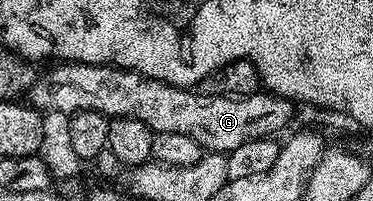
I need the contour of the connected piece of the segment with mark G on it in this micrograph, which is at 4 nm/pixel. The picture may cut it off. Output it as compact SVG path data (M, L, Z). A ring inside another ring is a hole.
M64 62L62 64L55 64L48 74L40 73L34 84L29 91L30 105L34 106L36 110L40 112L48 112L47 110L56 110L59 114L64 116L70 116L77 112L101 112L106 118L132 118L133 120L141 120L141 124L145 124L155 134L161 132L181 132L181 136L189 136L189 140L197 140L197 144L201 144L201 148L205 152L212 154L222 154L224 156L230 154L233 148L241 148L241 144L249 144L249 140L257 140L258 138L269 138L278 135L278 130L283 130L291 122L291 109L293 109L293 103L289 98L278 98L270 92L260 92L258 94L250 94L244 98L222 98L221 96L213 96L212 94L205 94L202 92L196 92L194 89L186 86L174 86L168 82L162 82L161 80L153 80L149 76L144 74L138 74L132 70L123 70L120 66L94 66L93 64L85 64L84 62Z

